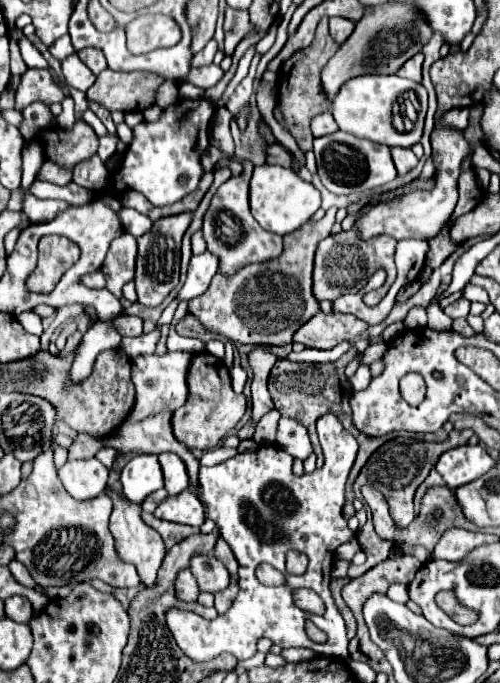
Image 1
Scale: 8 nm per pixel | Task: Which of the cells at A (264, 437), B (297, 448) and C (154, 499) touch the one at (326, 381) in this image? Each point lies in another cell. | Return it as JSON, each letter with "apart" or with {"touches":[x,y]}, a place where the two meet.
{"A":{"touches":[277,411]},"B":{"touches":[300,423]},"C":"apart"}

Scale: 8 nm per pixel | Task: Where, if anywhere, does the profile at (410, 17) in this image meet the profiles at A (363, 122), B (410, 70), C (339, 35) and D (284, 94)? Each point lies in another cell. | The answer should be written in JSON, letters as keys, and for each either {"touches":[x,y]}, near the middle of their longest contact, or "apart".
{"A":{"touches":[361,75]},"B":{"touches":[408,59]},"C":{"touches":[351,33]},"D":{"touches":[331,58]}}

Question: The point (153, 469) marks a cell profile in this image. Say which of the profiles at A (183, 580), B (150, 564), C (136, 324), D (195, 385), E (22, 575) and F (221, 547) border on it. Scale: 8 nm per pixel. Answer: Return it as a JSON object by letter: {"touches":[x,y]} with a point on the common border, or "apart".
{"A":"apart","B":{"touches":[129,500]},"C":"apart","D":"apart","E":"apart","F":"apart"}

